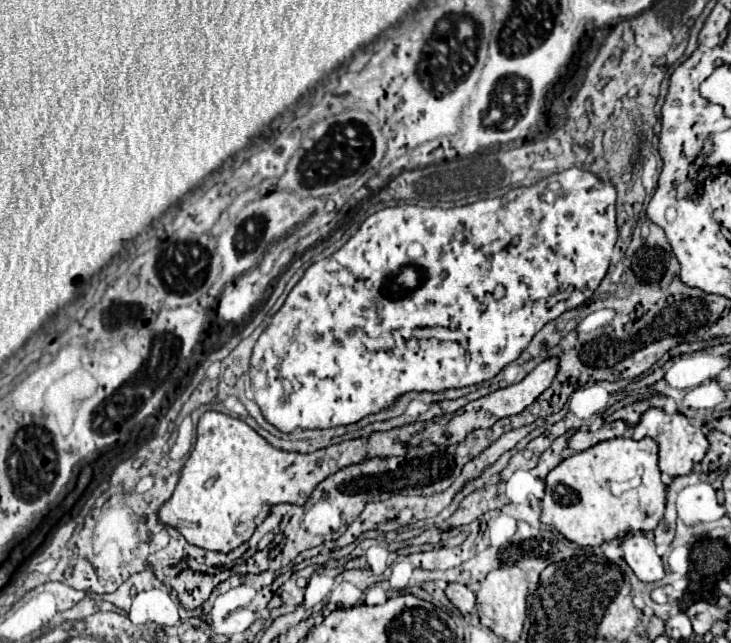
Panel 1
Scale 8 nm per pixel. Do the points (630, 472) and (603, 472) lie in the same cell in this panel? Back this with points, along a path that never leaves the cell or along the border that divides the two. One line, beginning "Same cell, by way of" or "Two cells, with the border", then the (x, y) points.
Same cell, by way of (616, 475)

